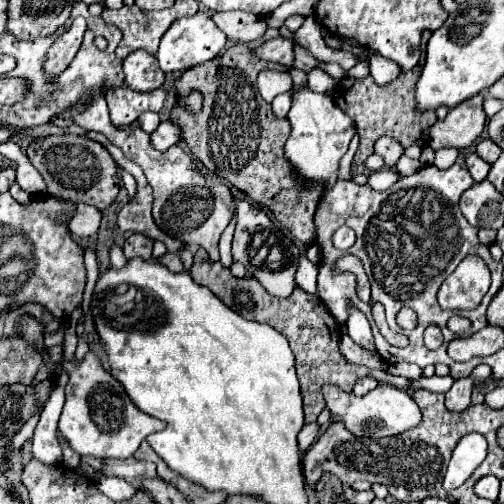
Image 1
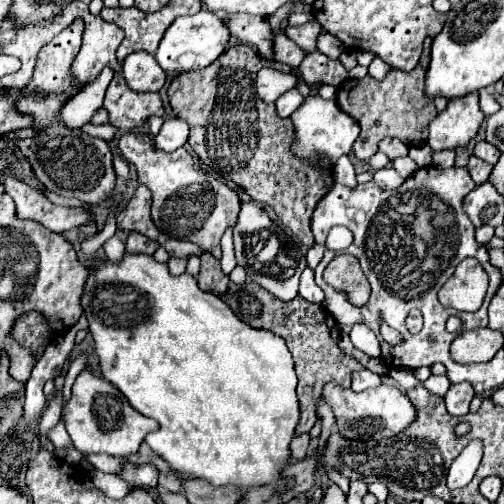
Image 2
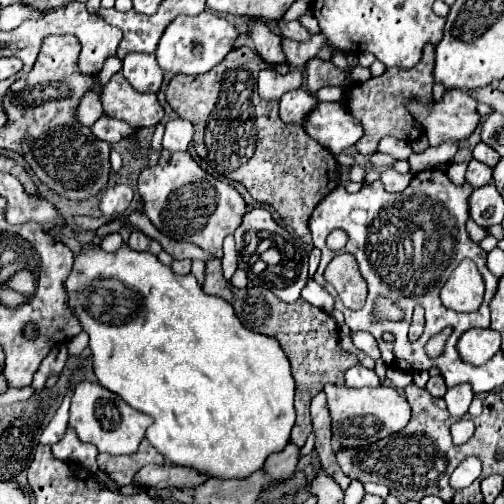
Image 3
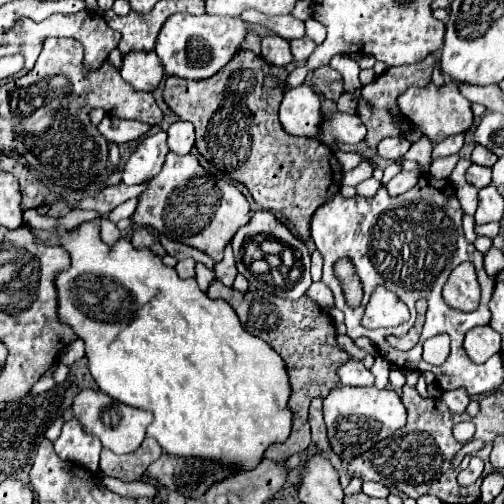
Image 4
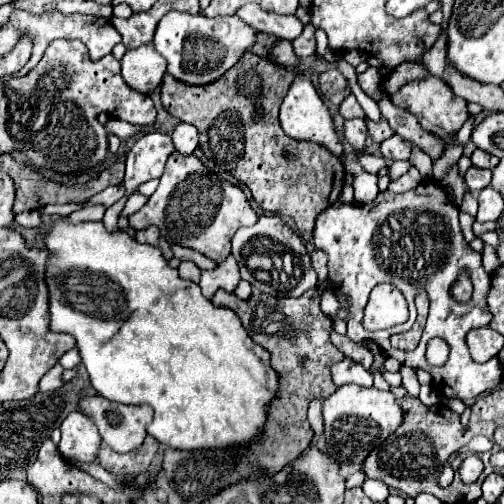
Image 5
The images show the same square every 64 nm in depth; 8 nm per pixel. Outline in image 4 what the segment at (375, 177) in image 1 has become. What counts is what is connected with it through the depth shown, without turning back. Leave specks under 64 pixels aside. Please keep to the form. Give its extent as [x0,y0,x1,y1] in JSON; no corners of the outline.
[386,172,420,196]

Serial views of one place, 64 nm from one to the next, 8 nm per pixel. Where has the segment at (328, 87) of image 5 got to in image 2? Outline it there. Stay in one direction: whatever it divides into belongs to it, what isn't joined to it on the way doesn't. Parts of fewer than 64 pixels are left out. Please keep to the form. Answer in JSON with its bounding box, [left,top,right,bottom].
[298,52,348,86]

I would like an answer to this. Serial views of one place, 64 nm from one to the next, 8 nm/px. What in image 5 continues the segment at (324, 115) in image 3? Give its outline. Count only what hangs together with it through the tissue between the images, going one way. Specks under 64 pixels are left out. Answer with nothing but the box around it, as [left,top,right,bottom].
[344,118,366,150]

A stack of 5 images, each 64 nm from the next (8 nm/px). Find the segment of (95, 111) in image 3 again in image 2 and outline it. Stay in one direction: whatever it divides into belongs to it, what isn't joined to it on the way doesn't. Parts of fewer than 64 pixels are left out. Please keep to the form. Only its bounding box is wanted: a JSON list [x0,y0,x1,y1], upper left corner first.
[60,68,114,128]

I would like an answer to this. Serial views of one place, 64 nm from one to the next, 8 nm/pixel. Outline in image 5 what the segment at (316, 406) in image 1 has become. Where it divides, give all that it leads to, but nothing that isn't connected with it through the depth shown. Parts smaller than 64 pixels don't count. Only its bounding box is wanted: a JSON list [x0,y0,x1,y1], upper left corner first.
[162,288,344,502]

